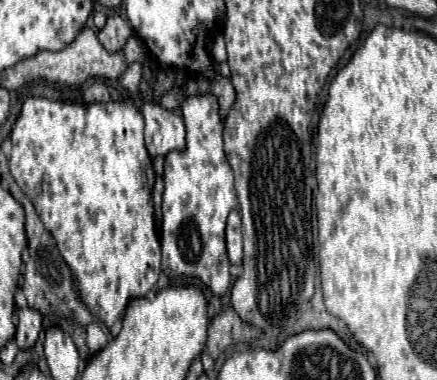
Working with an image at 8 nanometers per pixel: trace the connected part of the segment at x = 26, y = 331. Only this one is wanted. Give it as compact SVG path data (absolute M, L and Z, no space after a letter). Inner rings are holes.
M26 308L18 310L18 326L16 326L16 342L20 348L32 348L42 330L42 314L38 310Z

